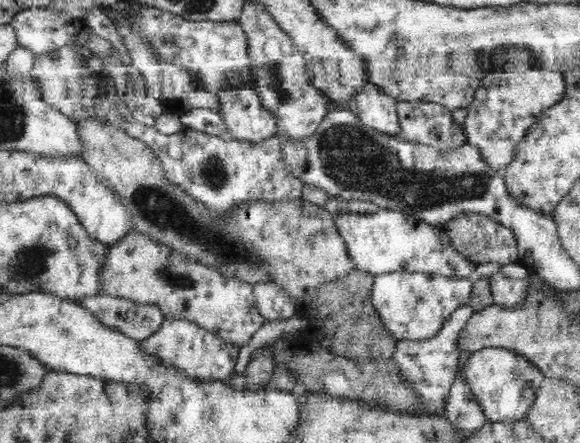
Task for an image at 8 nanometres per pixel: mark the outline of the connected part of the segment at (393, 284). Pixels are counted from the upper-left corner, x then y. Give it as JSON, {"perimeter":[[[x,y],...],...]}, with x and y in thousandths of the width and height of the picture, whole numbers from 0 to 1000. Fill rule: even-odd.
{"perimeter":[[[703,612],[647,621],[641,686],[683,765],[731,767],[748,758],[786,695],[810,679],[817,628],[790,630],[752,616]]]}

